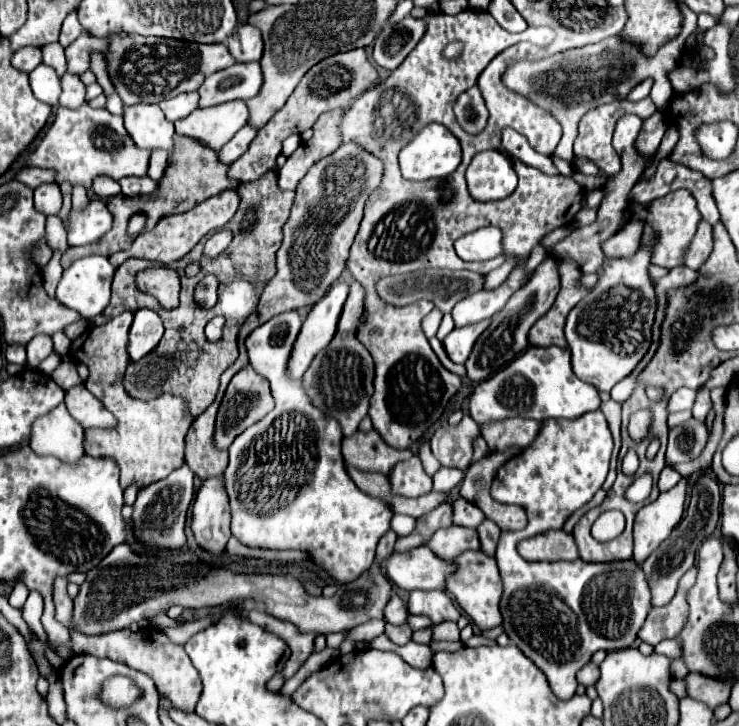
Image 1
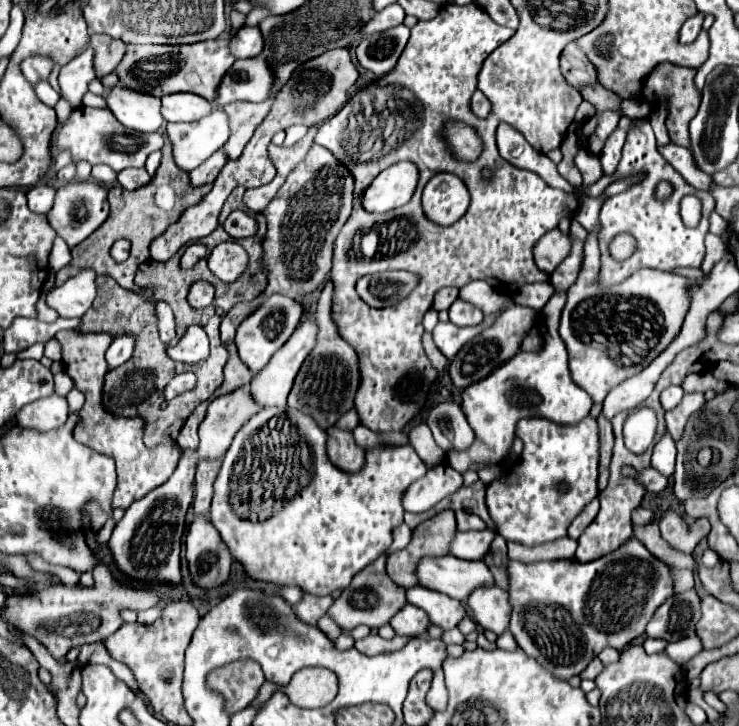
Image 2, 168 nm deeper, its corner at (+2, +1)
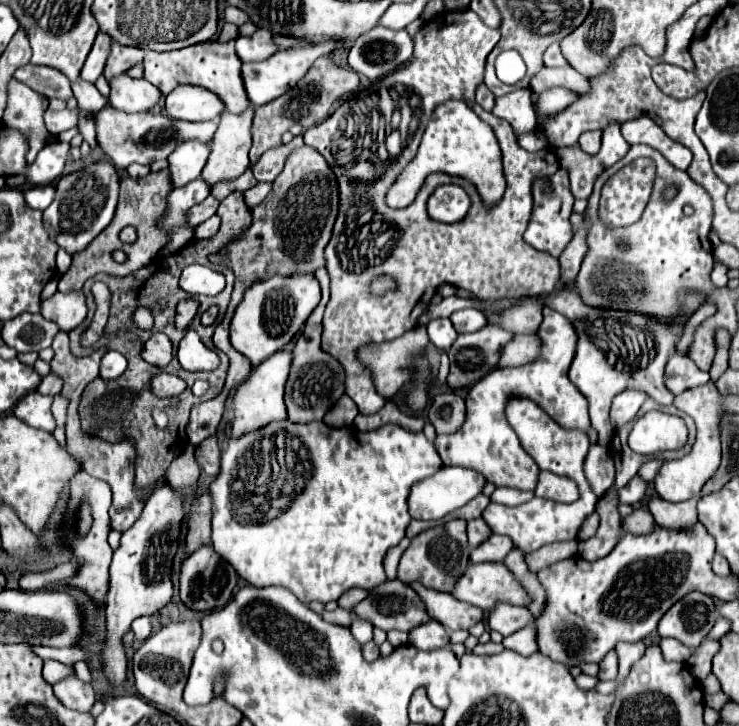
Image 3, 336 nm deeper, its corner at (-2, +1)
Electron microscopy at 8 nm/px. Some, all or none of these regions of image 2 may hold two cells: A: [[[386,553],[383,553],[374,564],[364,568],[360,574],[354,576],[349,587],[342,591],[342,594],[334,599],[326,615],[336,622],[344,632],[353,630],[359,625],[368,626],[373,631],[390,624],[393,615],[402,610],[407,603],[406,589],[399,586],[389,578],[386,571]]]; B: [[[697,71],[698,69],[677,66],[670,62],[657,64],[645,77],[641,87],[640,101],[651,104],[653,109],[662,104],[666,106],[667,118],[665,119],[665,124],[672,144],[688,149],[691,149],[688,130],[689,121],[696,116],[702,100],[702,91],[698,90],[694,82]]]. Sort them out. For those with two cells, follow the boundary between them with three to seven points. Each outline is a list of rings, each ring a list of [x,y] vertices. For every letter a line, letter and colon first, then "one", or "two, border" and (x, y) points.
A: one
B: one

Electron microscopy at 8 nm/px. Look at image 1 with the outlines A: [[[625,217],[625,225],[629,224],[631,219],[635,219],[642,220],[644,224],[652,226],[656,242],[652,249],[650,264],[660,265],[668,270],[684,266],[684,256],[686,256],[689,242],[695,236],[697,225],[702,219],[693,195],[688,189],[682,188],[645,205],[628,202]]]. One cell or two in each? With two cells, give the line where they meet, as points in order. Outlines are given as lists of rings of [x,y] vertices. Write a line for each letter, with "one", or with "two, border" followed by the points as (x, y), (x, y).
A: one

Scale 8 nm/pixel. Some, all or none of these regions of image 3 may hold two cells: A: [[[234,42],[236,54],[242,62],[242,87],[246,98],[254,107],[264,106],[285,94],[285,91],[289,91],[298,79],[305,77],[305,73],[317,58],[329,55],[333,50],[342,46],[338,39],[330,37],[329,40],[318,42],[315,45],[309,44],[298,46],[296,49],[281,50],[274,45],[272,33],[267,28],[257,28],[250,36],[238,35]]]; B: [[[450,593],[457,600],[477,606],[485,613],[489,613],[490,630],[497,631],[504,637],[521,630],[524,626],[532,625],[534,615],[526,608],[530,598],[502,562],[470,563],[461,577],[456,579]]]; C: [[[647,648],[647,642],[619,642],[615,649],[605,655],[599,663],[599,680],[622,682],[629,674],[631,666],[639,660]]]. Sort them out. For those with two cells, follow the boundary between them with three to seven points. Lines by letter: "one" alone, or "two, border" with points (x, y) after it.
A: two, border (278, 49), (270, 56), (259, 61), (242, 63)
B: two, border (525, 607), (507, 601), (498, 601), (487, 612)
C: two, border (615, 649), (614, 652), (617, 657), (616, 680)

